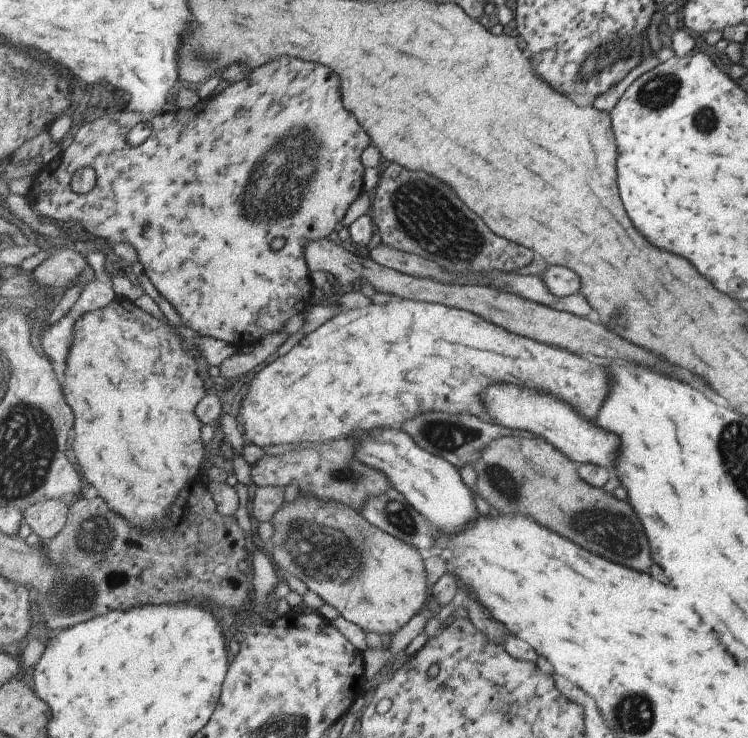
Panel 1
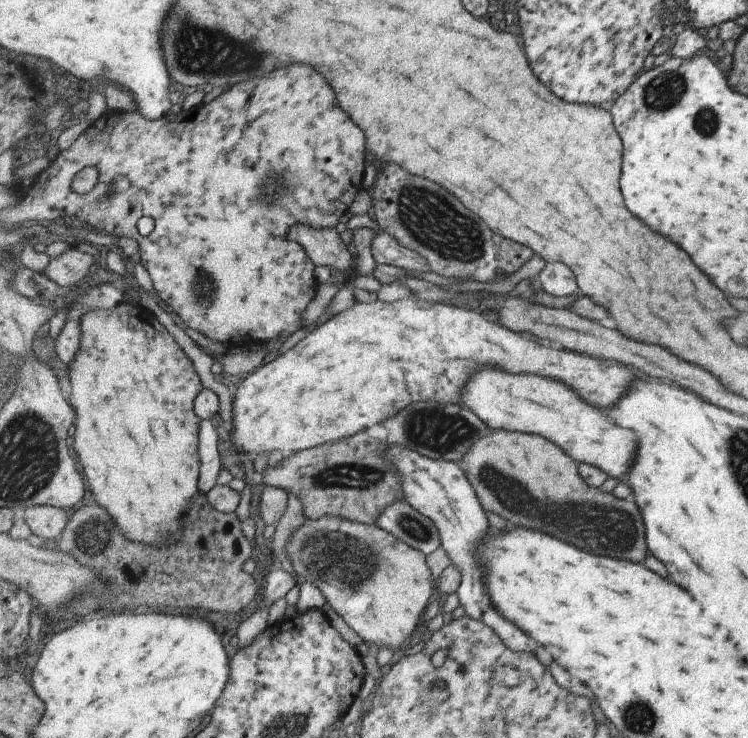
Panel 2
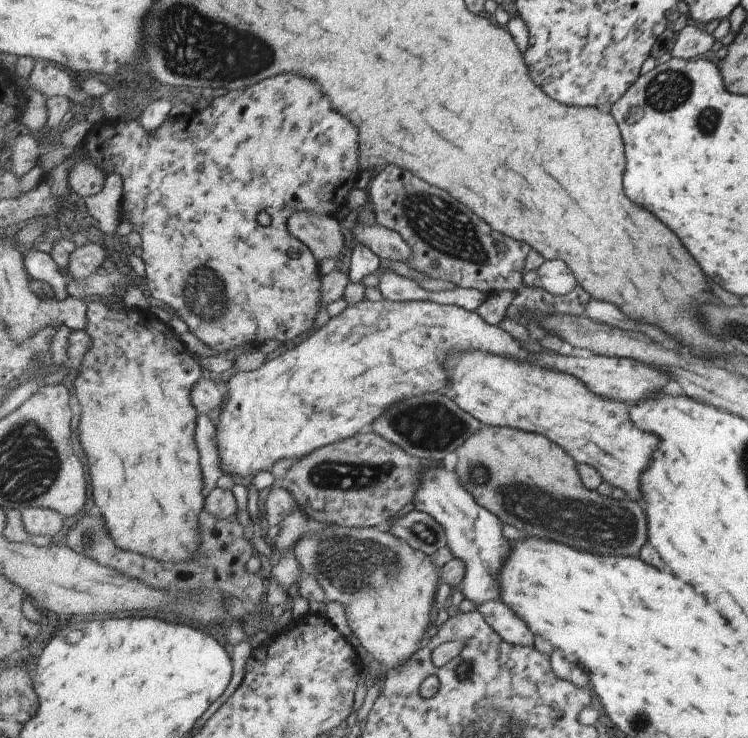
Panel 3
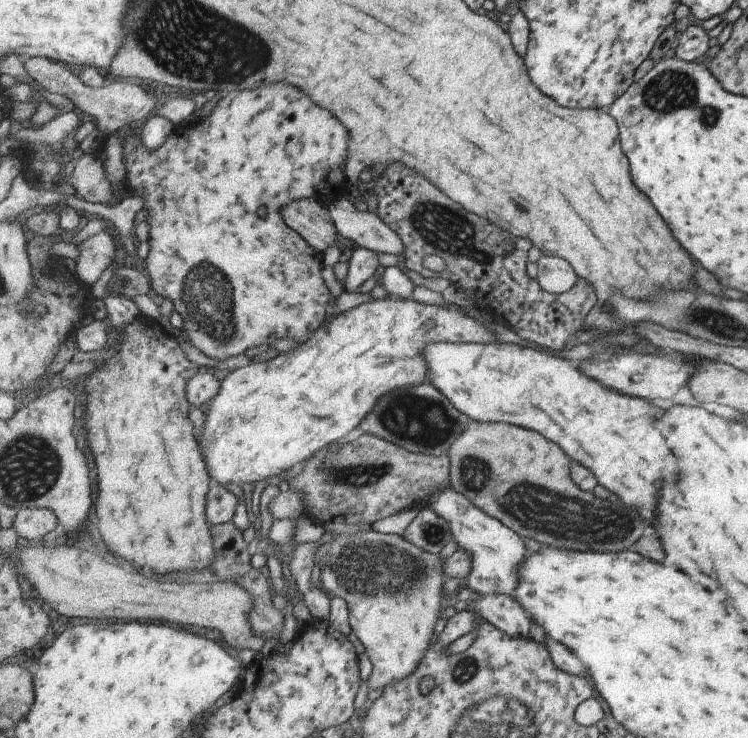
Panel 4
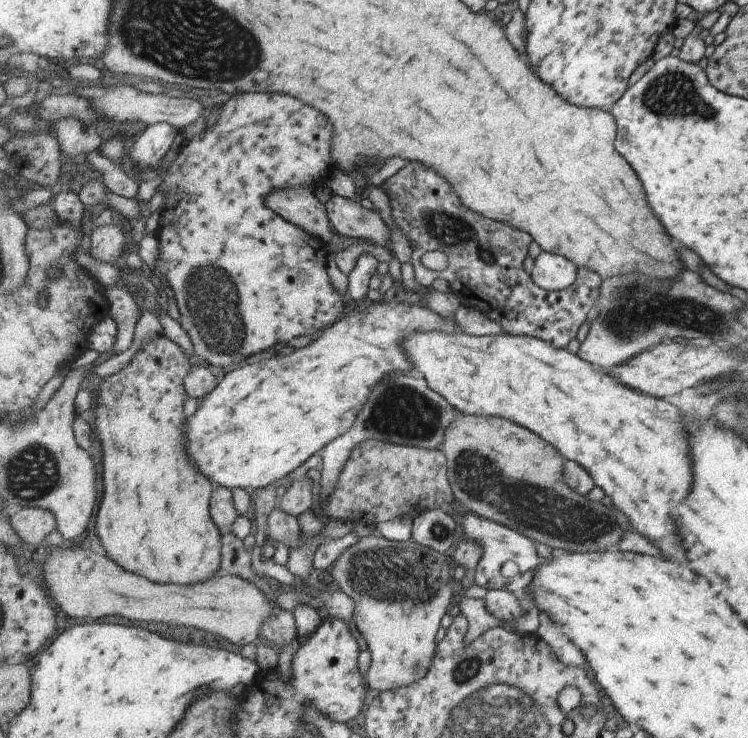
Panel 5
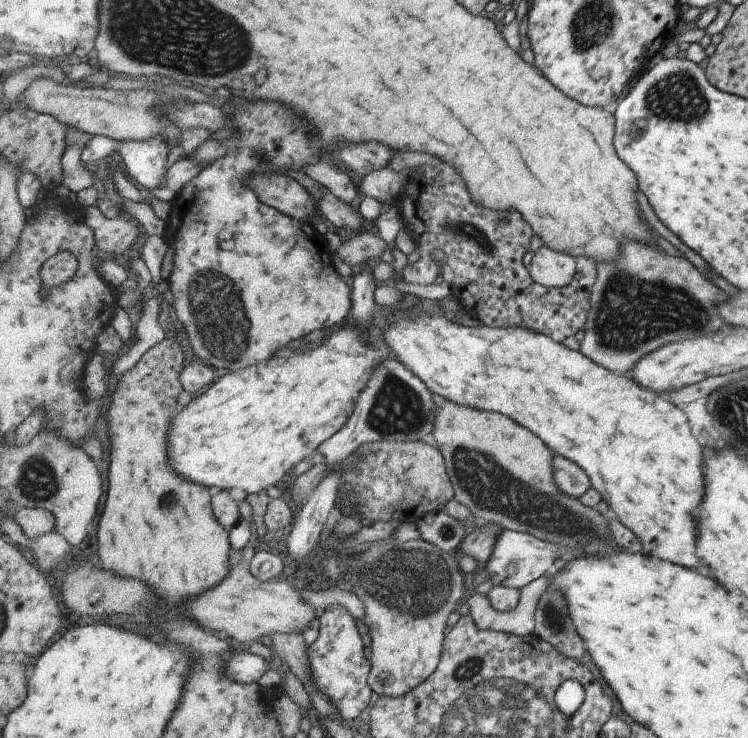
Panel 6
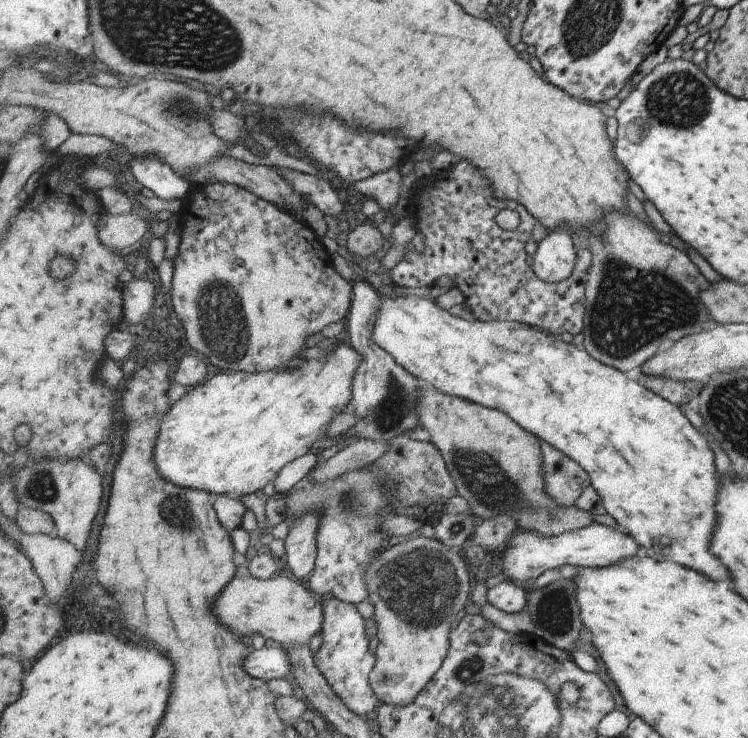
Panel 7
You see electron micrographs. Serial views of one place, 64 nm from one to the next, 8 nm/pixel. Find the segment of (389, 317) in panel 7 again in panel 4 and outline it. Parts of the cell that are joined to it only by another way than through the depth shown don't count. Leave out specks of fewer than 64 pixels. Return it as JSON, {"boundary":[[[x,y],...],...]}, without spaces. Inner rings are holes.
{"boundary":[[[431,342],[425,346],[425,358],[429,358],[429,366],[431,366],[431,372],[433,372],[433,384],[465,414],[469,414],[473,420],[481,420],[481,422],[509,422],[509,424],[515,424],[515,426],[523,426],[523,428],[529,428],[529,430],[535,430],[539,434],[545,434],[549,440],[557,442],[573,460],[589,466],[597,478],[601,478],[601,484],[607,486],[609,490],[613,490],[615,494],[621,496],[621,500],[637,510],[643,510],[643,508],[649,508],[649,510],[655,510],[657,506],[657,480],[659,478],[667,478],[667,480],[673,480],[677,476],[677,462],[675,462],[675,456],[671,452],[671,448],[667,446],[667,438],[659,432],[659,428],[655,428],[655,418],[657,414],[661,412],[659,408],[651,406],[649,402],[645,400],[639,400],[639,398],[629,398],[629,396],[623,396],[619,392],[611,392],[607,388],[603,388],[601,384],[593,382],[591,378],[587,378],[570,359],[563,360],[562,357],[552,355],[541,351],[538,348],[524,346],[513,346],[513,344],[505,344],[501,342],[501,346],[497,344],[441,344],[441,342]]]}

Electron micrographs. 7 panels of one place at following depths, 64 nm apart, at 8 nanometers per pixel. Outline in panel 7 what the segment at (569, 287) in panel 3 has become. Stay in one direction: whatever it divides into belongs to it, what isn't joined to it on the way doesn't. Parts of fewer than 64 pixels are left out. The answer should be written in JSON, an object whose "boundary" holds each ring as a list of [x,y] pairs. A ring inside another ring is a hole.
{"boundary":[[[569,232],[548,234],[536,248],[530,263],[535,274],[546,283],[560,283],[573,276],[578,252]]]}

